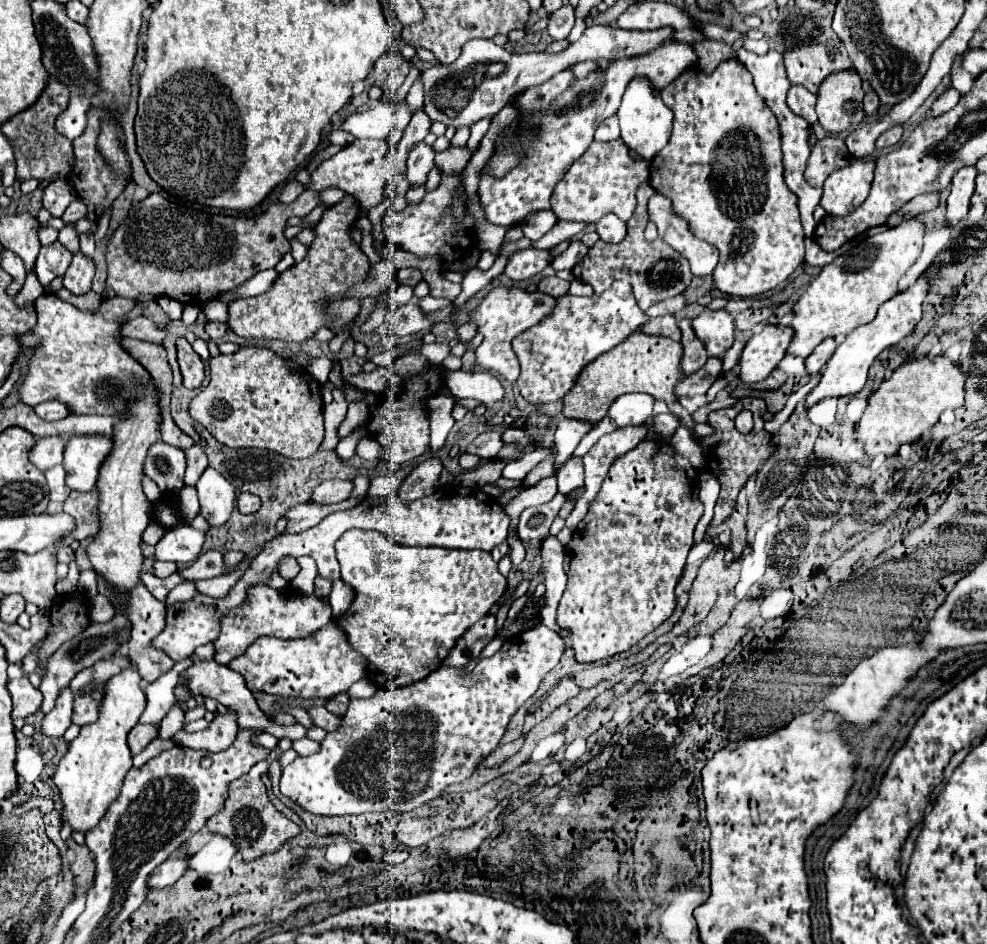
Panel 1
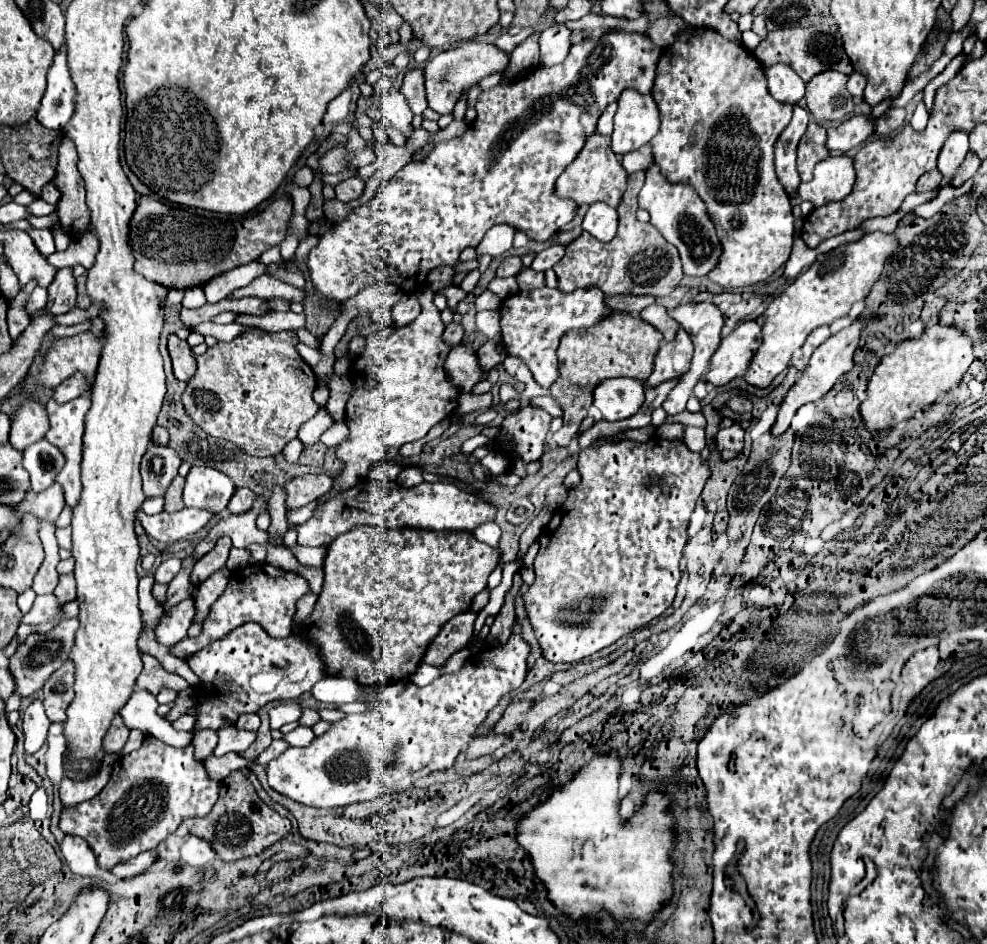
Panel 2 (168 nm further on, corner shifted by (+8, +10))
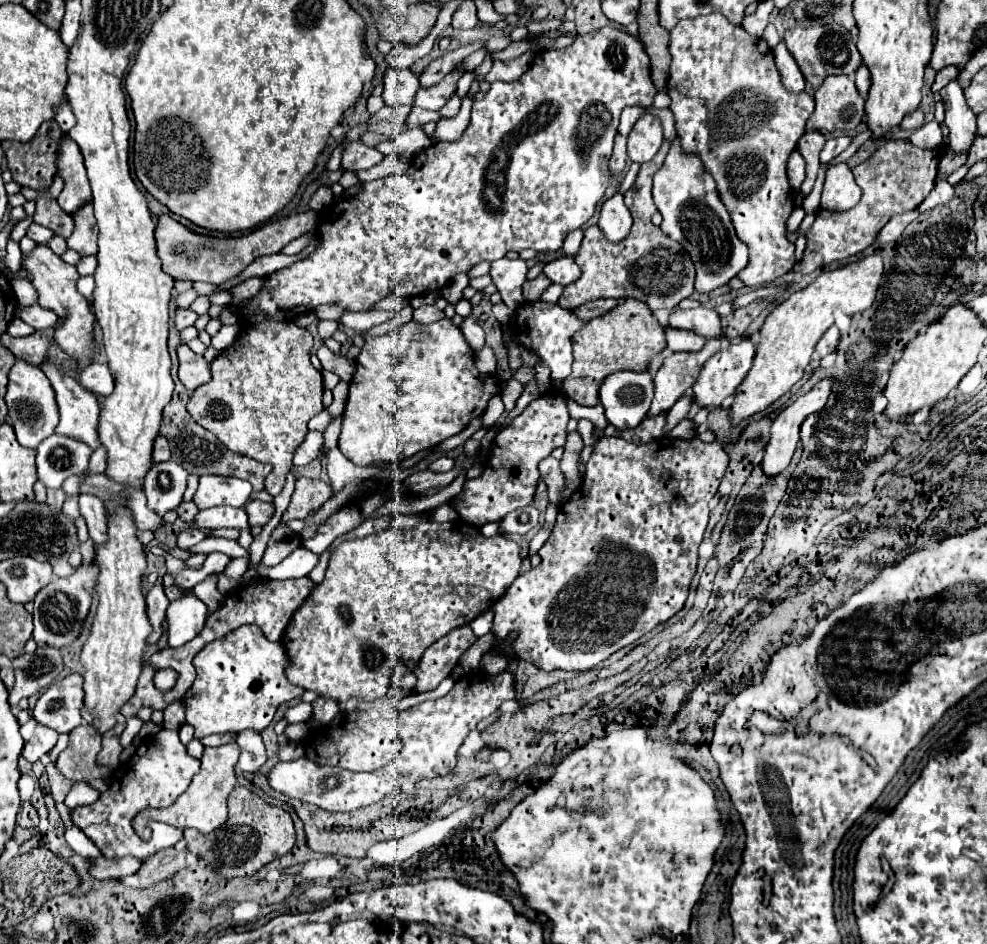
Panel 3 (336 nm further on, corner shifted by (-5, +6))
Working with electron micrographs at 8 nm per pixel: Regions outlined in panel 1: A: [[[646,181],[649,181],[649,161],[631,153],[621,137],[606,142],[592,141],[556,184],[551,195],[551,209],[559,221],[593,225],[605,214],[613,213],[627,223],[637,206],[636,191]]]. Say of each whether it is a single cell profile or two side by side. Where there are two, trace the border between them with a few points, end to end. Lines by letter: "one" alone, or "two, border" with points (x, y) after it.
A: one

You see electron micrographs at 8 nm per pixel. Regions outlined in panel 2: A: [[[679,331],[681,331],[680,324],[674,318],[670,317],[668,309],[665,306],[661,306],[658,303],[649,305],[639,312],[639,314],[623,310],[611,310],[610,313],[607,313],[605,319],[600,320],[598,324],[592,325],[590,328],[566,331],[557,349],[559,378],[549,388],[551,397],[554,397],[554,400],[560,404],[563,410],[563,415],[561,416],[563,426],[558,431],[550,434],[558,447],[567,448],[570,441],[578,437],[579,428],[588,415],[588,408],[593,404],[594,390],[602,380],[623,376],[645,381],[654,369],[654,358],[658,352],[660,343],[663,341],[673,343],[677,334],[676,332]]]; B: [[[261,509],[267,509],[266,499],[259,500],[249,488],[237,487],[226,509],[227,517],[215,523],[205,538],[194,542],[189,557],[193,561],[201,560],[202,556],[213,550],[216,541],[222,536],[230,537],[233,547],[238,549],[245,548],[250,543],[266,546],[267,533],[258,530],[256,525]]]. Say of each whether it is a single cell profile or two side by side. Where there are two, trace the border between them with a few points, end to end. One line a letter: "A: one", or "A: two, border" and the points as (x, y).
A: two, border (638, 315), (653, 326), (663, 340)
B: two, border (258, 499), (248, 511), (228, 514)

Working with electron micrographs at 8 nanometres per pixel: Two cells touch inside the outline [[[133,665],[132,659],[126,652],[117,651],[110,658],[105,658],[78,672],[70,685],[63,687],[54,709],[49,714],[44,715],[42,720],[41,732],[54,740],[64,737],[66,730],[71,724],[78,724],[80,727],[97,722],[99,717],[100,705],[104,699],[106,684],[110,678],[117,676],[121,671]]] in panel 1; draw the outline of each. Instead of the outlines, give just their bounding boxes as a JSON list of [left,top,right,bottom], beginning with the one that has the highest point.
[[70,651,133,727],[41,685,74,740]]

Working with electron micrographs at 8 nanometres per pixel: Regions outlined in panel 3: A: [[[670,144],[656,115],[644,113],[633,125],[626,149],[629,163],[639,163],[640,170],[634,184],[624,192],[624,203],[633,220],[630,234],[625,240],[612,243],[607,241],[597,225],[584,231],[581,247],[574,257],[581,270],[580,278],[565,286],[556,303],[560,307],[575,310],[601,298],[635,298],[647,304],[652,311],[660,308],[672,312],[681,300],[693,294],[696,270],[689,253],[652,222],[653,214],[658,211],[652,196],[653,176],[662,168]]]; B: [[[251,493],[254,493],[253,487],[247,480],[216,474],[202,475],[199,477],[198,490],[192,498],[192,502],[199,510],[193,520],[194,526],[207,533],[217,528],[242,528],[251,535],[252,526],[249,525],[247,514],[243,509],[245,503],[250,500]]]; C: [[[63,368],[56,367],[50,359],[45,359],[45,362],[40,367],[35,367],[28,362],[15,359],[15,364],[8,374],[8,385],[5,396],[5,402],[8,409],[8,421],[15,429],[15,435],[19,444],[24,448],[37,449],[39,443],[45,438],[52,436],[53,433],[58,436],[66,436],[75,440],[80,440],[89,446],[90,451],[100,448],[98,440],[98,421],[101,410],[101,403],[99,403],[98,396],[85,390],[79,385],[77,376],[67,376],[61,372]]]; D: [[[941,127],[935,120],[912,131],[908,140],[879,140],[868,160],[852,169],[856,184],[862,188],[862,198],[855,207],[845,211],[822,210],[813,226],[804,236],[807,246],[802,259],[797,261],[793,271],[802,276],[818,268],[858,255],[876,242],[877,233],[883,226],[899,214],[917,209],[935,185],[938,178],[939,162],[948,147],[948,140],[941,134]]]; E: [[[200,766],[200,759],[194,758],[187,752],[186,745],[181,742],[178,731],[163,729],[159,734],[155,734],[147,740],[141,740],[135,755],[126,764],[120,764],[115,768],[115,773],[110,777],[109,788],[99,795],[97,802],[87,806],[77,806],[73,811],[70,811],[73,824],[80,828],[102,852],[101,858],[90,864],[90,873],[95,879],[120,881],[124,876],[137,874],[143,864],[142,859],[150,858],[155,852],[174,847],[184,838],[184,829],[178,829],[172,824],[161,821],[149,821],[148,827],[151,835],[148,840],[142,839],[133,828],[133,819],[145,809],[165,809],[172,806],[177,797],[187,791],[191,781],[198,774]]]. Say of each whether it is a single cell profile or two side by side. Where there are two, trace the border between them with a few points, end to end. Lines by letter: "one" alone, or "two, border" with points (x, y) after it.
A: two, border (664, 137), (652, 157), (640, 165)
B: two, border (242, 508), (221, 504), (199, 511)
C: two, border (40, 366), (55, 394), (55, 405), (58, 408), (58, 422), (54, 427), (55, 432)
D: two, border (944, 137), (940, 143), (927, 148), (916, 145), (908, 139)
E: two, border (102, 855), (108, 858), (130, 855), (141, 859)

